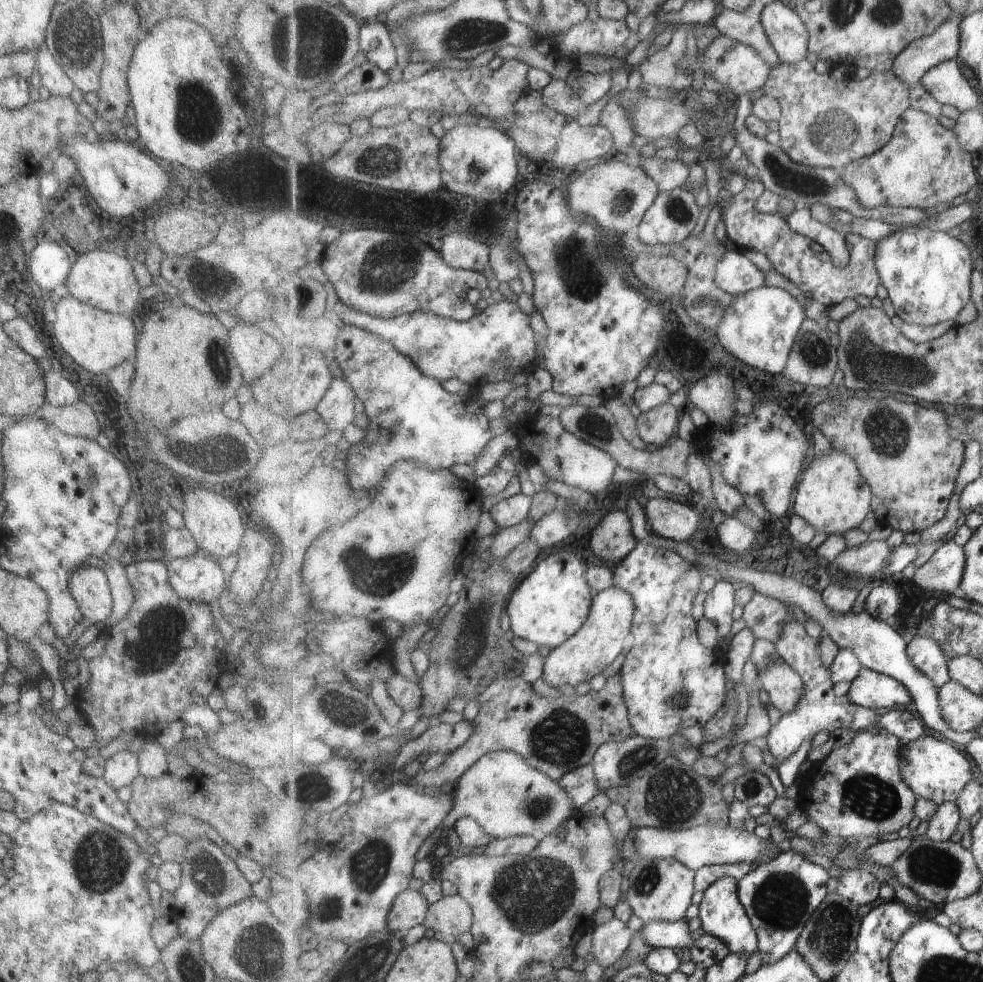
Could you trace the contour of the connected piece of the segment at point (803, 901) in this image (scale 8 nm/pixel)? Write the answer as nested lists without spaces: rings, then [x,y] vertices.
[[[794,850],[781,851],[772,861],[759,864],[738,881],[738,895],[760,939],[761,966],[774,965],[796,948],[813,913],[829,894],[827,868]]]

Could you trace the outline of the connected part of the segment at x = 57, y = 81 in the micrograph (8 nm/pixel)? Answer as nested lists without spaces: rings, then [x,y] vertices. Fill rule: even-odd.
[[[41,45],[36,50],[36,70],[40,83],[45,86],[51,95],[56,97],[69,97],[74,84],[65,76],[61,67],[53,60],[45,46]]]

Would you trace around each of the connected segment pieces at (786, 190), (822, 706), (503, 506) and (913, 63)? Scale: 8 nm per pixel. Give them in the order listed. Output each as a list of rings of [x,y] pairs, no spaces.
[[[743,94],[743,96],[737,97],[737,102],[735,120],[732,125],[734,144],[744,151],[746,158],[759,170],[758,179],[767,190],[792,200],[797,209],[811,208],[813,204],[819,202],[819,204],[825,204],[832,209],[841,208],[854,217],[879,219],[897,227],[912,226],[912,224],[930,217],[922,209],[915,207],[863,206],[856,190],[835,172],[834,167],[812,167],[796,163],[780,144],[770,144],[764,138],[752,135],[748,131],[746,118],[753,112],[754,101],[749,98],[748,94]]]
[[[787,621],[784,624],[783,632],[774,642],[777,652],[791,665],[803,678],[806,686],[805,696],[800,701],[796,712],[783,714],[776,725],[770,727],[766,739],[768,751],[775,758],[789,760],[805,740],[813,738],[817,732],[826,730],[831,734],[837,729],[849,729],[856,731],[867,731],[875,729],[882,715],[877,714],[874,709],[868,709],[856,705],[846,695],[837,696],[833,692],[833,681],[830,668],[823,666],[821,662],[821,652],[819,651],[818,641],[807,634],[803,622]]]
[[[522,493],[512,495],[494,504],[489,514],[501,529],[518,525],[528,518],[532,507],[532,497]]]
[[[956,15],[944,22],[936,33],[913,41],[899,56],[892,70],[913,90],[924,74],[942,62],[957,58],[960,49],[960,24]]]

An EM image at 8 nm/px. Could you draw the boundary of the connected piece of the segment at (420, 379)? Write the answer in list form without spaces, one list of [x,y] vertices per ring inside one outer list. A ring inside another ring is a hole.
[[[341,324],[333,356],[342,369],[343,378],[351,384],[356,396],[363,402],[365,412],[371,421],[366,436],[347,450],[347,471],[356,490],[366,489],[370,493],[375,487],[379,488],[393,467],[407,461],[433,470],[449,469],[457,462],[473,467],[487,445],[496,437],[491,432],[490,419],[475,398],[467,400],[460,392],[451,393],[445,390],[439,379],[424,375],[409,355],[385,342],[382,336],[353,325]],[[372,418],[377,418],[379,431],[377,428],[372,430]],[[380,430],[393,430],[395,434],[399,434],[395,436],[397,448],[375,448],[375,437],[381,437]]]

